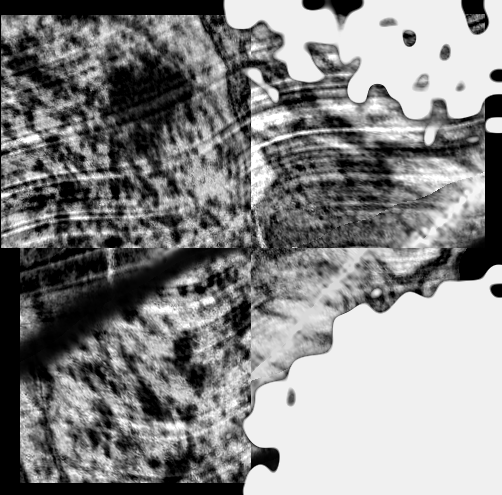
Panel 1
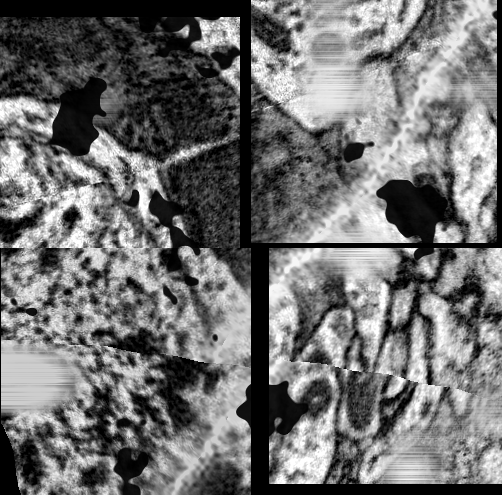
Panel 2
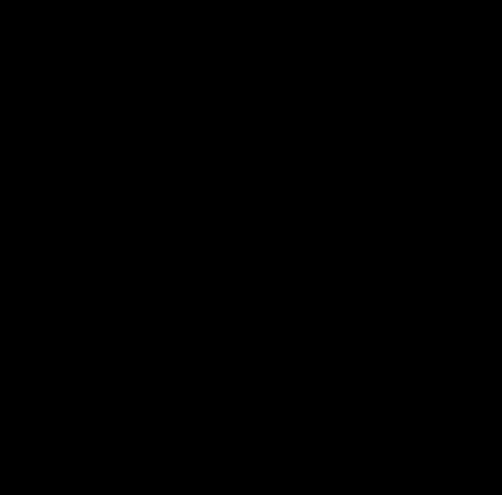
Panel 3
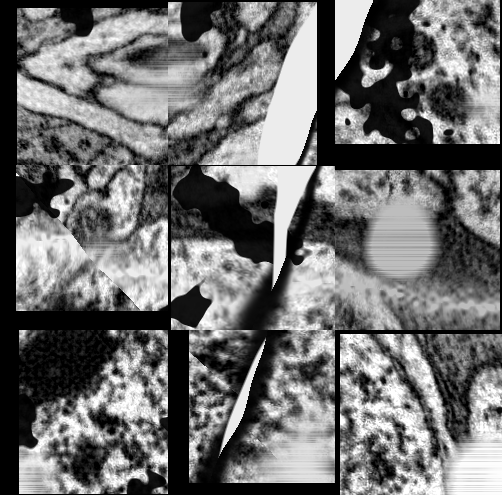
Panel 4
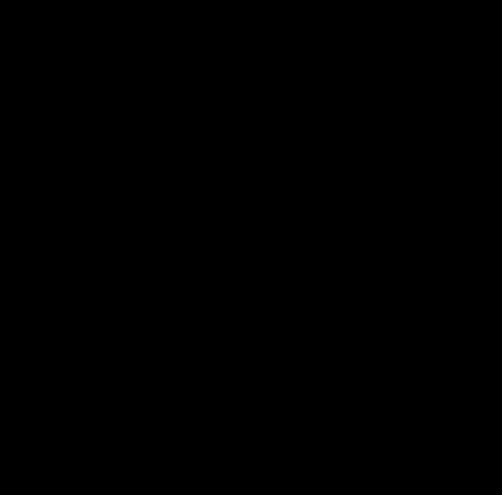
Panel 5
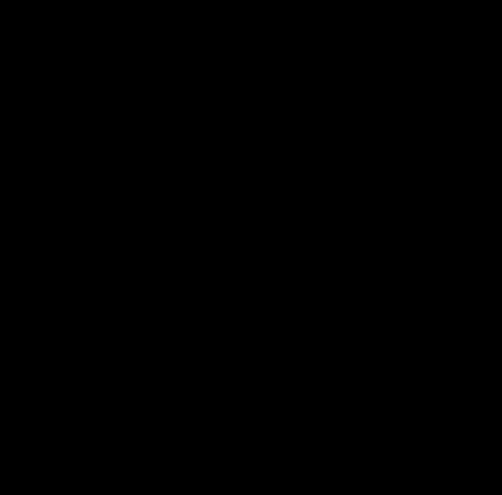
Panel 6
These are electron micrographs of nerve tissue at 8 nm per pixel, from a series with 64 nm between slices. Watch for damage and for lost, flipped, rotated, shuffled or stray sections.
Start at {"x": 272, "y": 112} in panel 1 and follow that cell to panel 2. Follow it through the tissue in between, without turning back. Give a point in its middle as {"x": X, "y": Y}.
{"x": 373, "y": 101}

